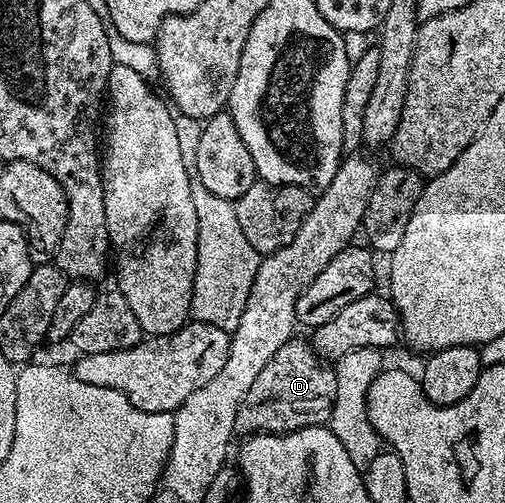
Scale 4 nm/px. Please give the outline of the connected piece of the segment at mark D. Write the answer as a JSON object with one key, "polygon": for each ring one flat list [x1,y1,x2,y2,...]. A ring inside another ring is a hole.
{"polygon":[[293,337,272,355,268,367,256,375,256,383,248,387,248,395,236,411,235,430,242,435,259,431,291,433,304,427,326,425,336,403,336,375,314,351,313,344]]}

